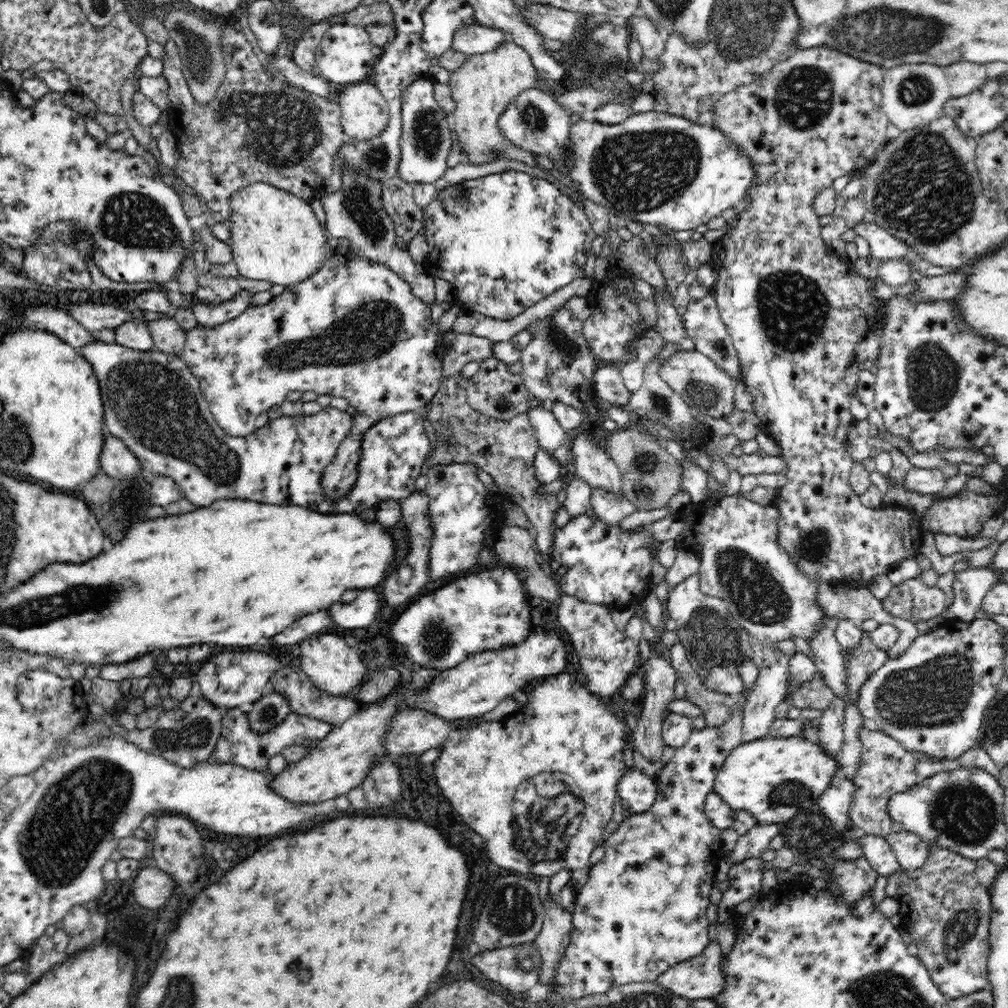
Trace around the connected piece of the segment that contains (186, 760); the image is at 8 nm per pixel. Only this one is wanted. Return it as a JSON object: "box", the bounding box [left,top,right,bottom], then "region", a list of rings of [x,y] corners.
{"box":[112,695,222,768],"region":[[[188,695],[180,701],[177,708],[161,714],[156,722],[146,730],[125,732],[122,727],[113,726],[112,729],[130,743],[136,744],[142,750],[172,761],[180,768],[194,768],[200,762],[207,762],[211,757],[221,733],[222,712],[220,707],[202,696]]]}

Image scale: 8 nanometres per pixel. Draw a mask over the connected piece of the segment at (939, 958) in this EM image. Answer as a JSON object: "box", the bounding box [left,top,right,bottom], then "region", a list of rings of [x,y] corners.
{"box":[895,844,992,999],"region":[[[931,844],[929,862],[916,870],[902,871],[895,896],[904,919],[902,930],[917,943],[917,957],[930,971],[932,982],[949,999],[990,987],[987,963],[992,900],[980,885],[976,868],[976,861]]]}

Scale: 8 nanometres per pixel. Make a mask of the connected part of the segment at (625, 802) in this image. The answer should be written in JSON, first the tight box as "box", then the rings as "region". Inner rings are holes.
{"box":[602,768,657,844],"region":[[[628,768],[618,783],[616,792],[618,799],[614,804],[613,818],[602,832],[603,844],[610,839],[624,820],[652,808],[657,796],[656,780],[636,768]]]}

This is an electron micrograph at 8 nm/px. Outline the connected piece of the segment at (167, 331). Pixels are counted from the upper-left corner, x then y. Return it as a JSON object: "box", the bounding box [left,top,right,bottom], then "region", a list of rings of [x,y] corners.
{"box":[147,316,187,355],"region":[[[164,316],[148,321],[147,328],[156,351],[180,355],[185,346],[187,332],[182,329],[173,316]]]}

